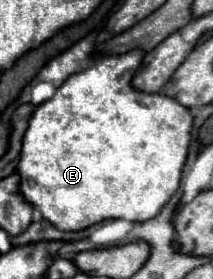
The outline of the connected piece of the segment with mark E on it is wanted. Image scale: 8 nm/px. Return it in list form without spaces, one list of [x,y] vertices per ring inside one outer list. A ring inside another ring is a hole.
[[[130,51],[124,55],[110,55],[110,57],[102,57],[100,61],[96,61],[92,67],[70,75],[58,89],[56,95],[48,101],[44,101],[42,105],[36,107],[36,113],[32,113],[30,121],[28,121],[28,129],[24,133],[22,139],[22,149],[20,149],[20,161],[16,167],[16,173],[20,175],[20,193],[24,195],[24,201],[28,205],[32,205],[34,209],[38,209],[42,213],[42,217],[52,223],[56,229],[60,231],[82,231],[88,229],[90,225],[102,223],[106,219],[126,219],[126,221],[148,221],[154,215],[160,213],[160,209],[168,203],[168,199],[176,193],[178,183],[180,183],[180,175],[182,175],[182,167],[186,161],[186,153],[188,153],[188,143],[190,143],[190,129],[192,129],[192,115],[190,109],[182,107],[176,99],[170,99],[166,95],[158,95],[158,93],[140,93],[134,91],[130,81],[134,71],[138,69],[138,65],[142,63],[144,53],[142,51]]]

